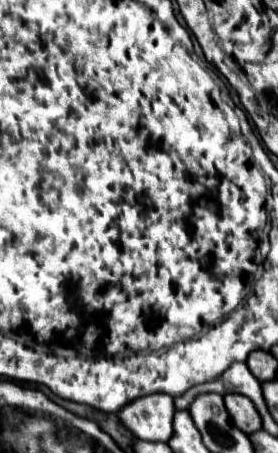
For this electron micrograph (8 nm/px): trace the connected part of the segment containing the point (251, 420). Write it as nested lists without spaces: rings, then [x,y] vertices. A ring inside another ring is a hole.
[[[225,394],[225,406],[227,406],[227,412],[229,412],[233,424],[241,432],[251,434],[261,428],[259,412],[255,410],[253,402],[249,402],[249,398],[245,398],[241,394]]]

